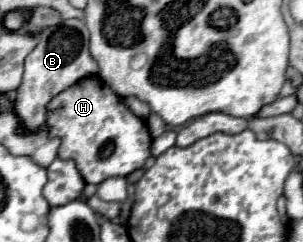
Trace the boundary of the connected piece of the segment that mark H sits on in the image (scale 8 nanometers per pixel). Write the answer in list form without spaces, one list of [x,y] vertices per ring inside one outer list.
[[[85,77],[73,87],[65,89],[51,99],[47,111],[47,123],[51,137],[61,139],[59,157],[73,159],[85,183],[101,183],[109,177],[127,177],[137,171],[151,155],[151,137],[143,119],[135,117],[131,109],[101,81]]]

